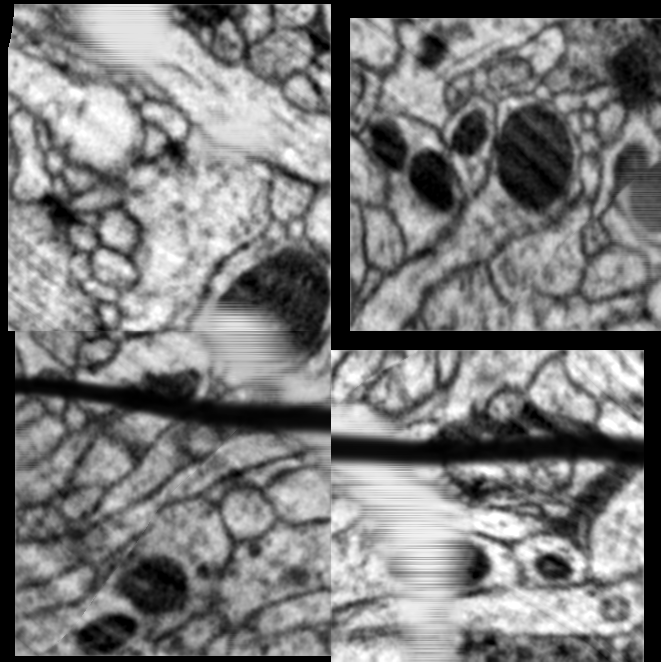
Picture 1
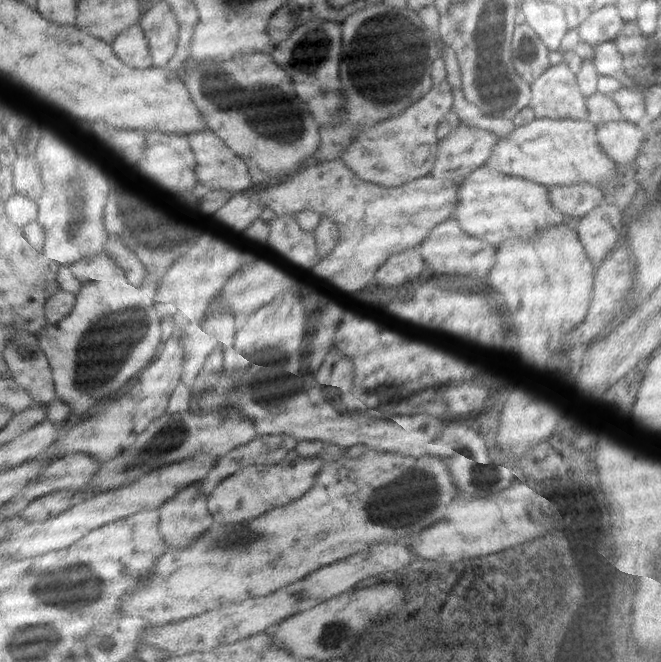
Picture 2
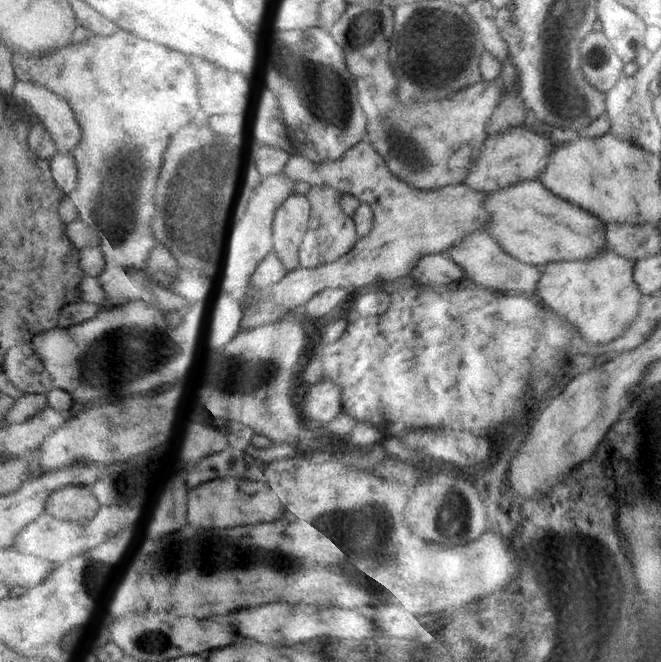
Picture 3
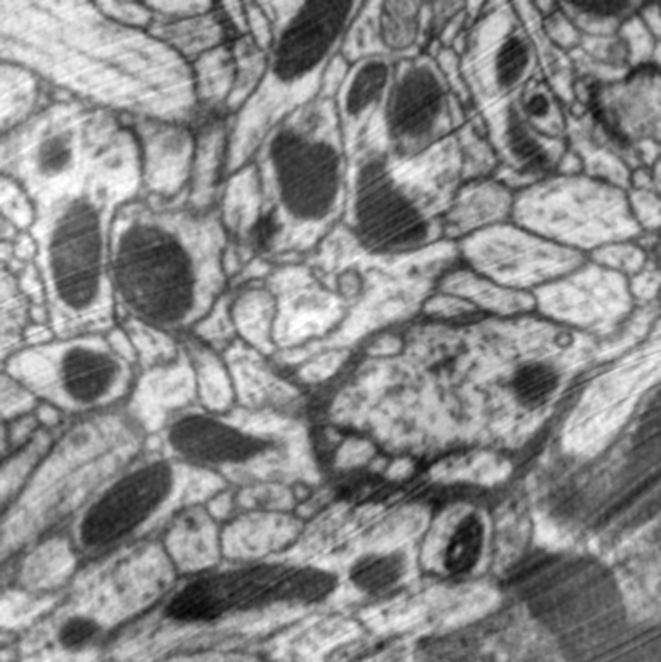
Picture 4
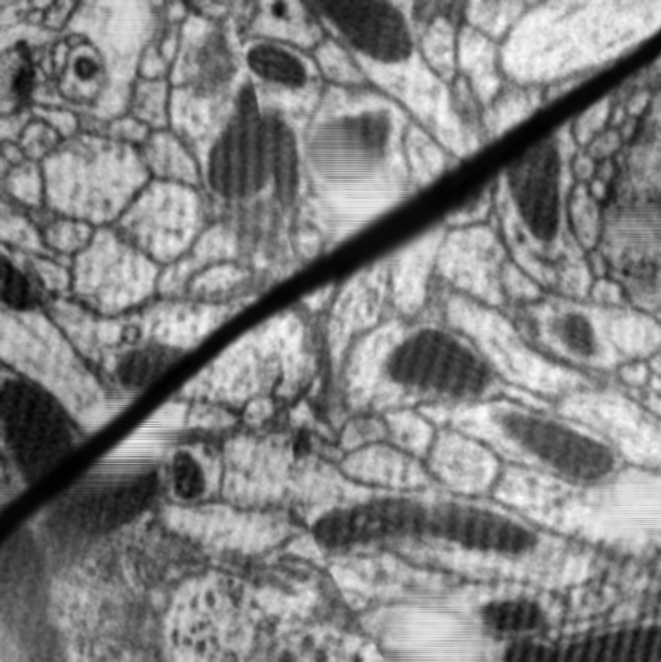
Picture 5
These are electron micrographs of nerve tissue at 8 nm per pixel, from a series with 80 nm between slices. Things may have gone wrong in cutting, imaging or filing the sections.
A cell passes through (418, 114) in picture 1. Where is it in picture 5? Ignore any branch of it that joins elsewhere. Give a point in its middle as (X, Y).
(365, 6)

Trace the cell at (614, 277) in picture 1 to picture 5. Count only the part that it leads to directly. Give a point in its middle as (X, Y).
(165, 157)

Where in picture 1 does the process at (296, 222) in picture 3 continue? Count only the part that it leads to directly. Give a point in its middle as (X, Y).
(357, 372)

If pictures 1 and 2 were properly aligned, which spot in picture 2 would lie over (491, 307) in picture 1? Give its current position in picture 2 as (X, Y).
(357, 195)

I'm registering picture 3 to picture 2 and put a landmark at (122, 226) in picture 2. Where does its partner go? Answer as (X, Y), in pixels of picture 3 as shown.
(165, 251)

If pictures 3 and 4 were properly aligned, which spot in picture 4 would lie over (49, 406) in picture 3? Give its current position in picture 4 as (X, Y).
(41, 444)

